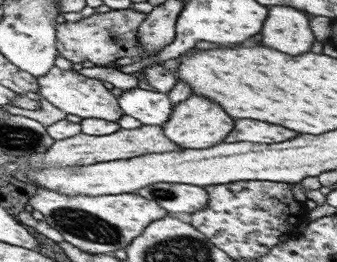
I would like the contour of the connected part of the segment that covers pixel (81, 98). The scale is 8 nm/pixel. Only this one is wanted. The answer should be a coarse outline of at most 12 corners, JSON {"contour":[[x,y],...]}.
{"contour":[[78,67],[37,78],[42,102],[82,119],[124,115],[111,87]]}

